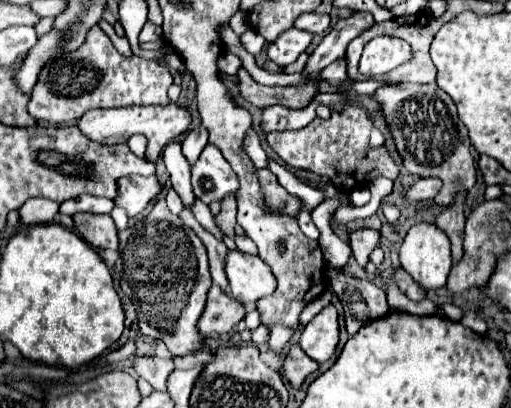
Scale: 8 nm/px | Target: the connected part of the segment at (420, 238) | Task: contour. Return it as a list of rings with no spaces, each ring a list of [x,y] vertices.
[[[432,222],[414,224],[402,242],[400,264],[426,290],[442,288],[448,280],[448,272],[452,270],[452,248],[448,248],[448,236],[444,236],[444,232],[440,232],[440,228],[436,228]]]

